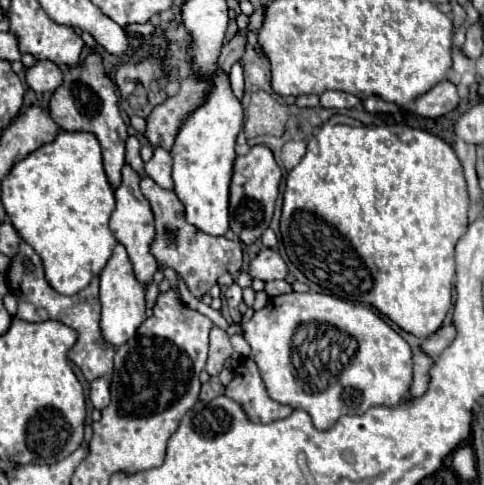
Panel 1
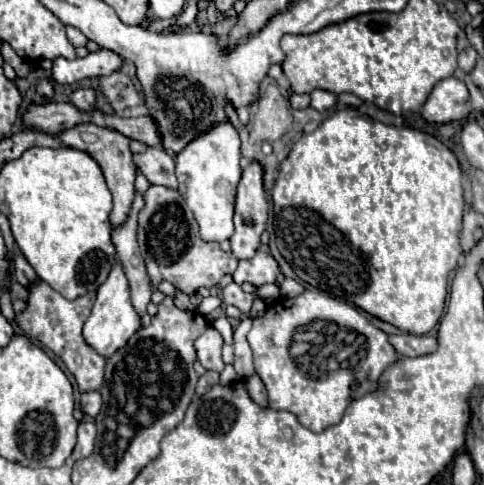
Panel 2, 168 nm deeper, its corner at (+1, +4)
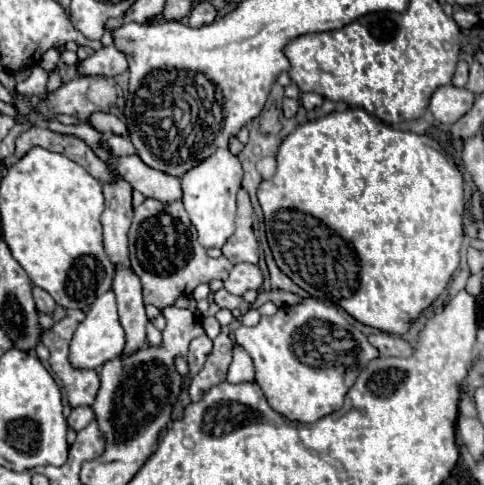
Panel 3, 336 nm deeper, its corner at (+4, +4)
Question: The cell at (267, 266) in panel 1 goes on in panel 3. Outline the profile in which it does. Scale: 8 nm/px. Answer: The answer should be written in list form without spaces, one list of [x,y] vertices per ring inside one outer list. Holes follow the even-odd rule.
[[[235,264],[225,280],[225,290],[243,296],[247,290],[259,290],[263,284],[263,274],[257,264]]]

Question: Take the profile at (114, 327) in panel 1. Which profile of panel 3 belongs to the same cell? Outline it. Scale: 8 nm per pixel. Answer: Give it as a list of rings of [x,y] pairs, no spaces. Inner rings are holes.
[[[109,290],[107,294],[99,296],[93,302],[93,306],[87,310],[85,320],[75,330],[71,346],[69,346],[69,362],[77,370],[99,370],[105,362],[119,356],[123,352],[123,346],[125,346],[125,332],[119,324],[113,290]]]

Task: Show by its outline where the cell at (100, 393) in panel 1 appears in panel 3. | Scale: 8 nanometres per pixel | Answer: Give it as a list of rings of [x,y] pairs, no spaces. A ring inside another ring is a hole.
[[[73,408],[73,412],[69,414],[69,418],[67,418],[67,424],[69,424],[69,428],[73,428],[75,432],[79,432],[79,430],[83,430],[91,420],[93,420],[93,410],[91,408]]]

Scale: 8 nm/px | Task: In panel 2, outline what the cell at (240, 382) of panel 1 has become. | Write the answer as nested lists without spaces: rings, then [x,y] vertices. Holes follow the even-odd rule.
[[[254,374],[254,376],[246,378],[246,380],[244,380],[244,386],[246,386],[250,398],[252,398],[260,408],[266,408],[266,388],[264,388],[264,382],[260,380],[260,376]]]

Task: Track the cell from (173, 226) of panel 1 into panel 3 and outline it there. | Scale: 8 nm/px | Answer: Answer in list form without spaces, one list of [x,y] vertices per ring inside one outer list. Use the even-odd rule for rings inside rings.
[[[149,198],[135,210],[135,218],[129,228],[129,256],[131,268],[143,284],[143,302],[153,304],[159,310],[173,306],[181,294],[191,296],[197,284],[213,278],[225,280],[233,268],[233,264],[223,256],[207,256],[207,250],[197,242],[197,232],[189,222],[183,202],[161,204],[159,200]]]

